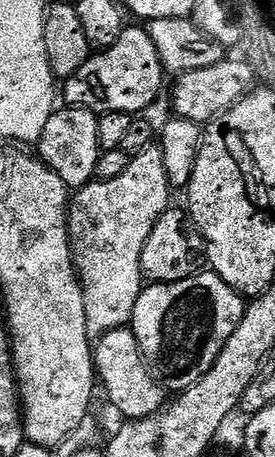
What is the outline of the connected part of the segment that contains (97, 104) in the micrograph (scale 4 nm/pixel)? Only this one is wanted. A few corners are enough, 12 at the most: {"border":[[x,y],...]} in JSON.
{"border":[[123,27],[64,82],[67,105],[142,114],[162,90],[145,27]]}

